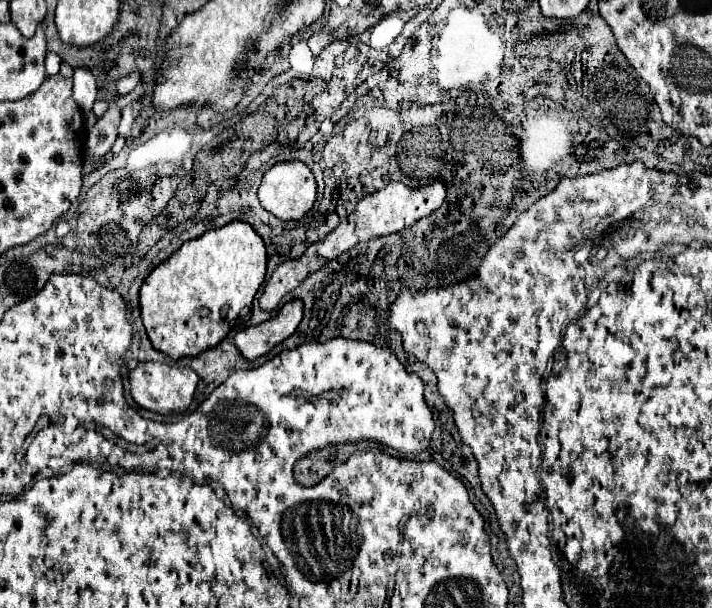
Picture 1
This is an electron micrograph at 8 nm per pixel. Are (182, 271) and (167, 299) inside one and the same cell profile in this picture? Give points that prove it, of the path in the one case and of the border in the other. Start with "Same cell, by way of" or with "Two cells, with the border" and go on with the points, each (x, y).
Same cell, by way of (168, 280)

